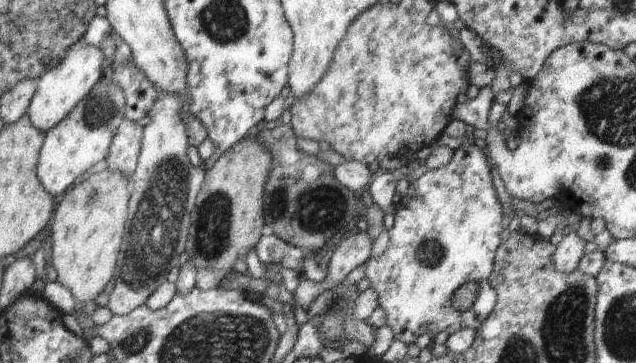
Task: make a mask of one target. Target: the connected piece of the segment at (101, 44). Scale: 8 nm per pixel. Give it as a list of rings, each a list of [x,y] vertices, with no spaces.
[[[100,16],[94,17],[85,32],[83,40],[103,52],[100,79],[106,79],[107,81],[115,82],[116,85],[121,86],[125,94],[126,120],[136,123],[140,118],[147,116],[148,112],[150,112],[155,104],[155,101],[159,98],[160,92],[158,92],[155,86],[146,78],[142,70],[134,64],[130,47],[114,32],[109,20]]]

